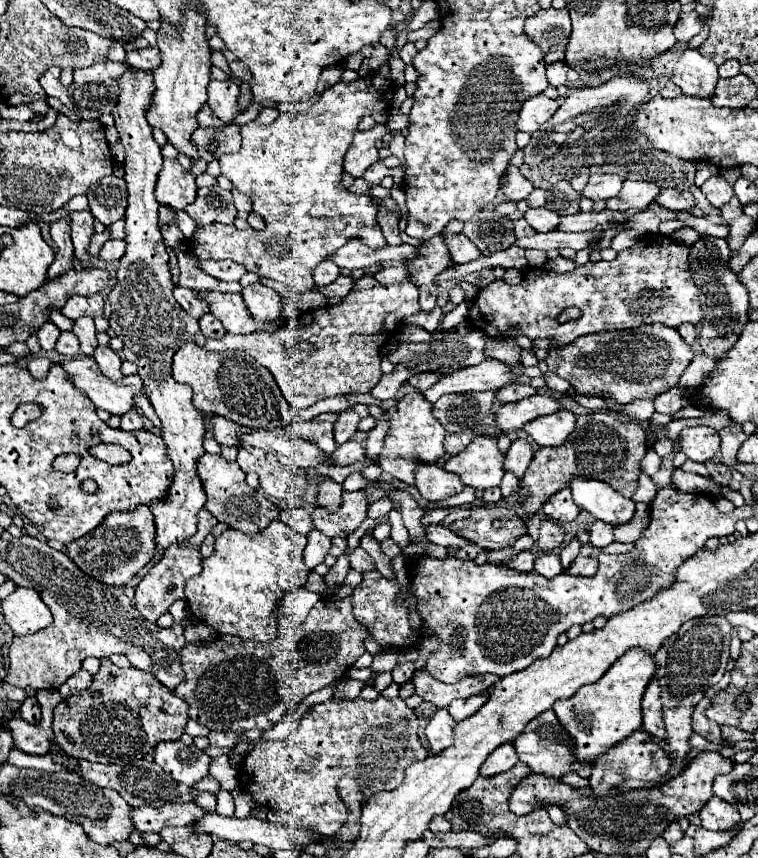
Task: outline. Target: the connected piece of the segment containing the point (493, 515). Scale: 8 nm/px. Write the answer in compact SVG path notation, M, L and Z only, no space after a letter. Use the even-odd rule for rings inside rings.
M506 506L472 508L472 516L456 520L448 526L460 538L474 542L486 550L506 548L514 540L526 534L526 524Z

